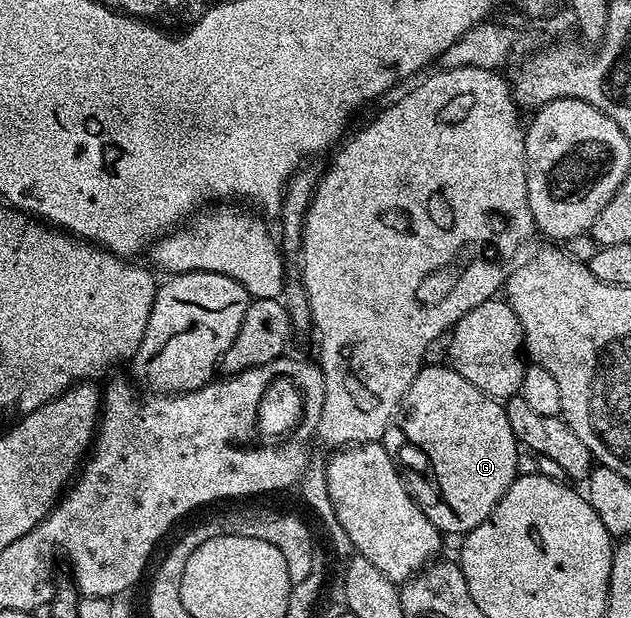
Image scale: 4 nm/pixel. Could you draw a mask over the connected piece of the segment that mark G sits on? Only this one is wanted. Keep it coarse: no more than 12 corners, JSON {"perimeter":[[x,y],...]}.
{"perimeter":[[423,365],[384,442],[443,535],[519,475],[505,405]]}

